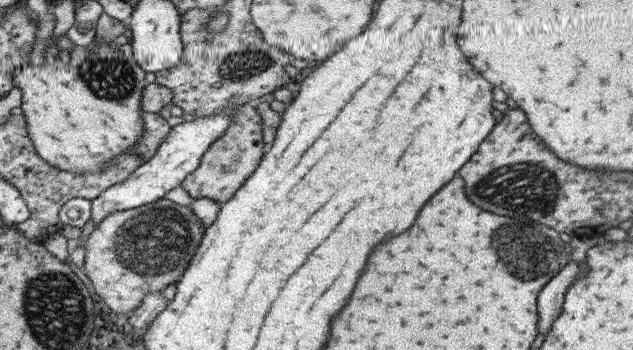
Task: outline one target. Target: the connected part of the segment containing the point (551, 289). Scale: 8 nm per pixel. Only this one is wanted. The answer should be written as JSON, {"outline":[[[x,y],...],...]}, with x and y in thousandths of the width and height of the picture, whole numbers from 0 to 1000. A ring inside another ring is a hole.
{"outline":[[[900,749],[891,757],[891,766],[859,811],[859,823],[853,829],[847,869],[850,869],[850,954],[863,954],[869,926],[875,920],[875,909],[885,891],[888,874],[888,846],[894,834],[894,823],[904,811],[904,800],[913,789],[913,754]]]}

